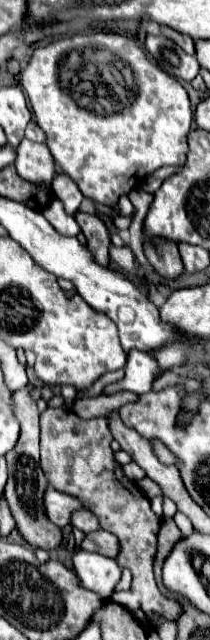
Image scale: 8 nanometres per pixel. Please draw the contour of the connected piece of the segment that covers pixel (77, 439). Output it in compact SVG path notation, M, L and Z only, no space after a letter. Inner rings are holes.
M47 407L41 413L41 469L51 487L83 501L83 507L97 515L99 527L117 535L119 555L115 559L119 567L131 571L133 585L125 593L113 593L111 601L127 607L131 613L143 611L151 621L155 621L157 617L177 621L183 605L177 599L165 597L157 589L153 577L153 561L157 555L161 517L151 511L149 499L139 491L133 481L125 477L119 463L113 459L113 435L107 417L97 417L97 429L93 429L93 425L89 423L93 421L79 419L71 409Z

